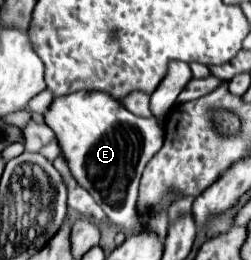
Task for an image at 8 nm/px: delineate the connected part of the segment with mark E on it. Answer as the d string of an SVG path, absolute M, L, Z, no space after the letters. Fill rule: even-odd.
M80 91L68 97L56 97L44 119L54 131L74 179L108 215L112 215L110 219L118 223L128 237L144 231L136 215L138 181L144 165L160 149L154 145L160 145L162 139L146 139L144 119L136 117L118 99L102 91Z

